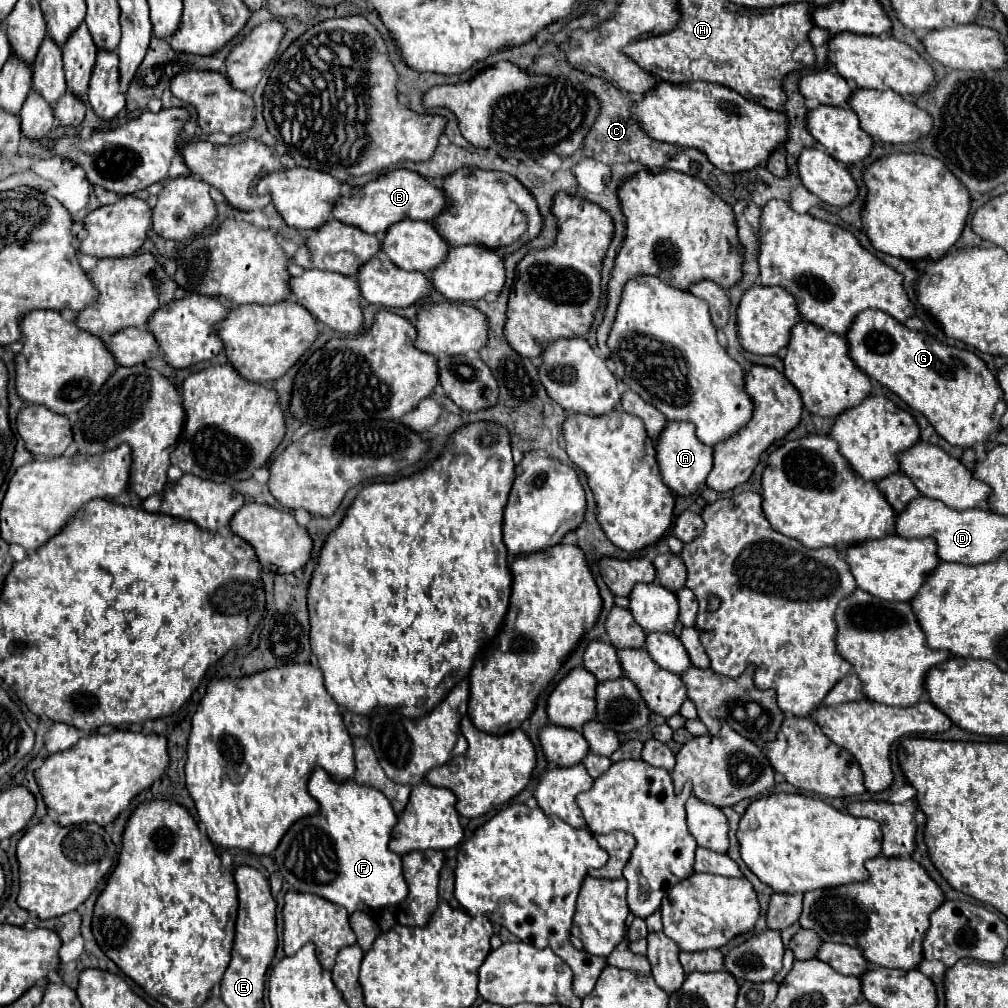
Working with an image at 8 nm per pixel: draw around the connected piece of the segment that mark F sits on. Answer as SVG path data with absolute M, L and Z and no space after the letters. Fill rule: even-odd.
M324 769L312 771L308 791L320 803L320 811L312 817L296 821L274 853L274 861L284 881L288 881L296 891L316 893L332 903L338 903L348 913L364 911L372 915L388 905L400 905L404 897L408 897L408 883L404 879L402 857L388 849L390 833L398 821L398 815L392 811L388 799L384 799L380 791L372 787L362 787L352 779L346 783L336 783L328 773L324 773Z

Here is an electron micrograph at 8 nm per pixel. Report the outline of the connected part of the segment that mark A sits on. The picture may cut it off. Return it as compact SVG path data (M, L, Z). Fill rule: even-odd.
M668 421L666 429L660 435L660 441L656 443L656 451L658 451L658 463L660 463L664 483L672 489L674 495L690 497L704 489L706 477L712 471L714 455L712 455L712 447L708 447L696 439L692 423Z

